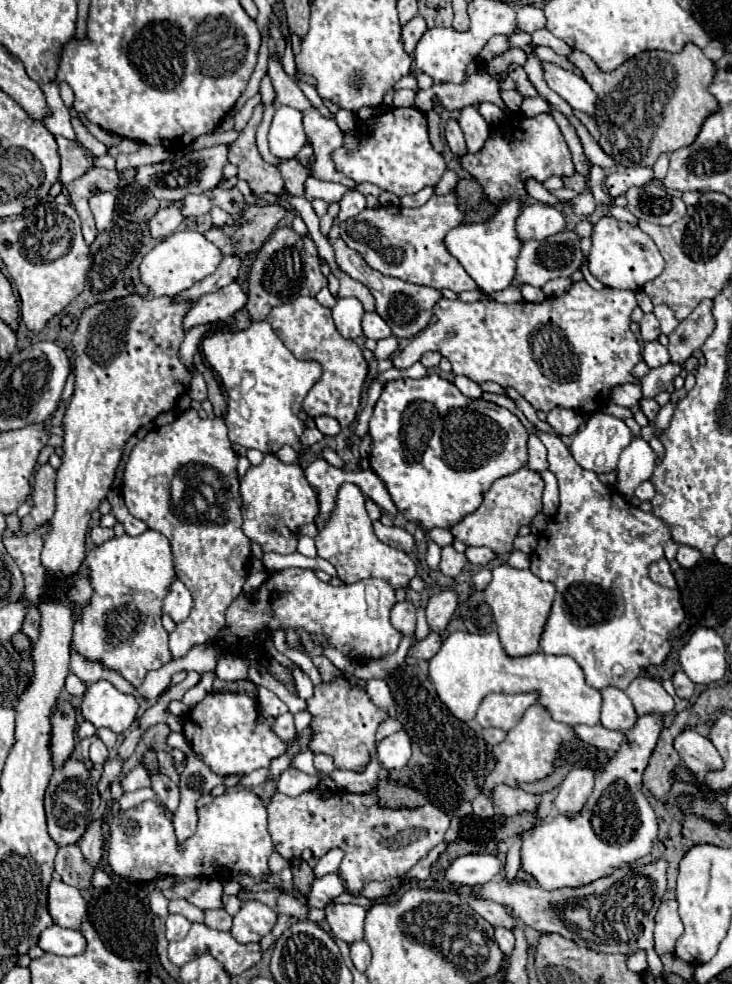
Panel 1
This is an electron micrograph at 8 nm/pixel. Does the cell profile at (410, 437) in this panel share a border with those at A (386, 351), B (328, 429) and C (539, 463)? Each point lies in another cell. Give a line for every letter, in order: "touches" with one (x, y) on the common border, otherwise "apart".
A: apart
B: apart
C: touches (527, 450)

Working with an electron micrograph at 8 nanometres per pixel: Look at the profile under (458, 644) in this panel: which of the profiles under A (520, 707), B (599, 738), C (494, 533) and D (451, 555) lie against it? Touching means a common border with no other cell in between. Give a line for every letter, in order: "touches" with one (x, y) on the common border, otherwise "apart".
A: touches (506, 692)
B: touches (587, 724)
C: apart
D: apart

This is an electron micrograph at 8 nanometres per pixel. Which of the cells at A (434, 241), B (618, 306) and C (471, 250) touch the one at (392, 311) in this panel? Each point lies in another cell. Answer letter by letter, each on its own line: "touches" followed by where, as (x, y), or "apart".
A: touches (381, 272)
B: touches (421, 330)
C: apart

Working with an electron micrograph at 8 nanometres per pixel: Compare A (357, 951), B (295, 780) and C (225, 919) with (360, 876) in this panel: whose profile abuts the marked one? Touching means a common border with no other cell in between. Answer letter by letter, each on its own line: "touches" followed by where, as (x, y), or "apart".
A: apart
B: touches (296, 795)
C: apart

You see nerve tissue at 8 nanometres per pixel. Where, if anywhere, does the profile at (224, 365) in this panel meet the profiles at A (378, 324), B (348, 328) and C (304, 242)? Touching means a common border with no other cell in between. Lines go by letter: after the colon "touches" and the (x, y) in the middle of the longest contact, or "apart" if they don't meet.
A: apart
B: apart
C: touches (259, 320)

